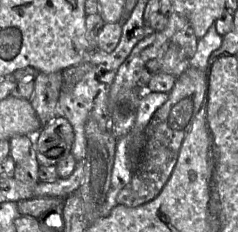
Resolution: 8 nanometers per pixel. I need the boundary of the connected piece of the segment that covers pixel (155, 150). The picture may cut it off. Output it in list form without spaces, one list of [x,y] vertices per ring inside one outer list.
[[[188,67],[179,77],[167,101],[153,114],[146,126],[145,144],[131,181],[118,193],[117,203],[127,207],[140,206],[161,192],[177,163],[182,142],[198,114],[207,90],[207,71]]]

